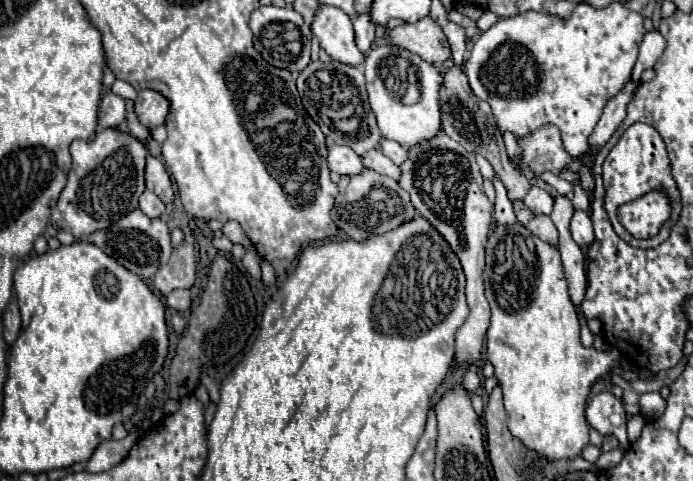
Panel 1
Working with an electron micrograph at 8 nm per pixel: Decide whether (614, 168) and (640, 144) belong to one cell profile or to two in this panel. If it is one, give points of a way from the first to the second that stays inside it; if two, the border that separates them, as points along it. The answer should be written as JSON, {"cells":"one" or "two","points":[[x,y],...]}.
{"cells":"one","points":[[629,156]]}

